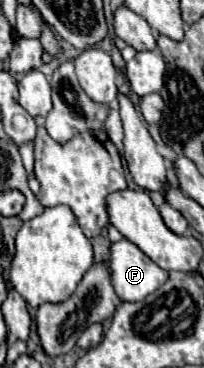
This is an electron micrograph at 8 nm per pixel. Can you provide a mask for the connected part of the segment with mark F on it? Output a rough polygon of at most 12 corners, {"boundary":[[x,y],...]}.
{"boundary":[[133,242],[111,246],[117,296],[139,302],[167,282],[167,272]]}

